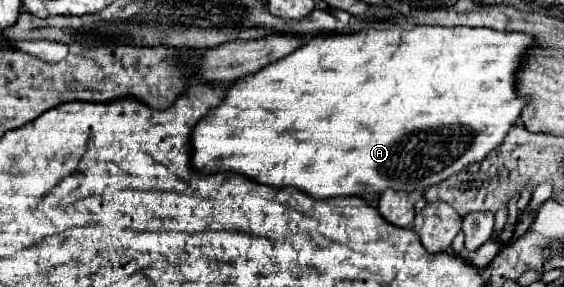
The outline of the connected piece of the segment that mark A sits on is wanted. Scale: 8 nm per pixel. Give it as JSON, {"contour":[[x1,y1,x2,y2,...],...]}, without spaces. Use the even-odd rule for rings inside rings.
{"contour":[[418,24,410,30,402,26,392,26,388,30,368,30,368,32,356,32,356,34,328,34,328,36,310,38,304,46,300,46,286,58,274,64,268,64,256,74,244,76,242,80,236,80,230,84,224,102,214,112,208,112,208,116,204,116,194,126,194,132,190,138,194,142,194,156,192,156,194,168,198,168,204,174,218,172,218,170,232,170,232,172,250,176,252,180,258,180,260,184,268,184,274,188,282,188,282,186,298,188,316,200,334,198,334,196,362,196,364,192,382,194,386,188,404,190,404,192,422,192,428,186,434,186,452,174,458,174,466,166,484,160,494,148,502,144,510,128,518,122,522,108,530,102,528,96,518,94,516,80,530,52,534,52,534,48,536,48,534,36,524,34,524,32,500,32,492,28,428,26,428,24]]}

